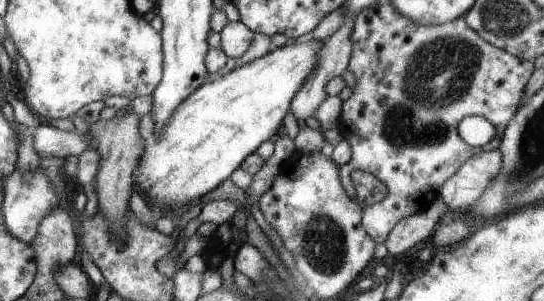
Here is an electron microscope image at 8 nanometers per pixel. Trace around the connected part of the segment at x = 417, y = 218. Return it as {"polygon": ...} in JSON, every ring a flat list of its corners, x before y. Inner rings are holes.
{"polygon":[[438,197,429,204,427,210,414,212,414,214,410,214,410,216,396,222,390,228,390,232,388,232,388,236,382,244,387,250,387,254,398,256,409,248,430,239,433,229,439,223,438,216,442,214,444,208,447,207]]}

